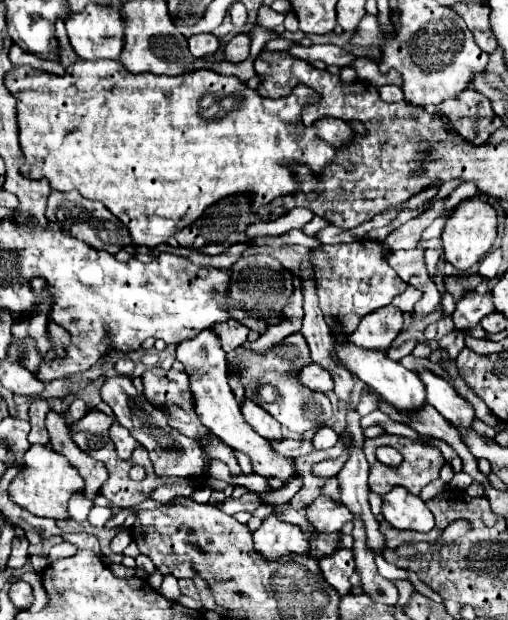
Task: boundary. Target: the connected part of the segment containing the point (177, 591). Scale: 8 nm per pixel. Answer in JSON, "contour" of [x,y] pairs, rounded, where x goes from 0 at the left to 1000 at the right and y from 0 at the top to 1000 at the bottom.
{"contour":[[[335,926],[325,927],[311,955],[321,963],[329,965],[329,968],[348,971],[352,961],[356,960],[356,950],[350,940],[350,934],[346,934],[341,927]]]}

